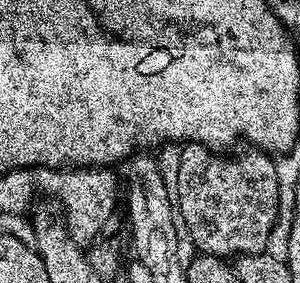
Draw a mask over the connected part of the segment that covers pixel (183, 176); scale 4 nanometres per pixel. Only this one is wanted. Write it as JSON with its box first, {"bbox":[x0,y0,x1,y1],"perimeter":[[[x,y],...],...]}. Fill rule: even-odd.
{"bbox":[177,142,280,259],"perimeter":[[[189,142],[180,150],[177,190],[178,218],[188,229],[187,237],[199,253],[212,254],[215,258],[235,259],[242,254],[263,254],[268,249],[270,232],[280,213],[278,200],[278,172],[271,153],[255,148],[237,158],[224,158],[223,153],[210,150],[197,142]]]}

